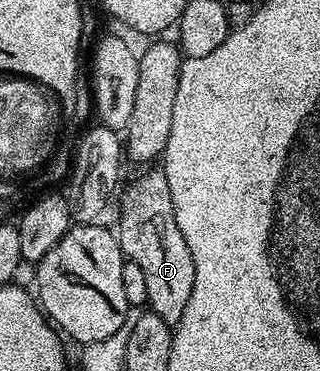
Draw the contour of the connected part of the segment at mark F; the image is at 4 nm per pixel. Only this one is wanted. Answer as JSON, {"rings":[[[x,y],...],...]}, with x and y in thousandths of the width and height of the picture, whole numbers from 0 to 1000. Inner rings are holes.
{"rings":[[[516,453],[459,456],[469,458],[438,469],[394,512],[378,512],[381,566],[369,574],[363,636],[384,695],[428,709],[450,739],[450,763],[463,771],[456,822],[466,841],[500,849],[513,871],[541,881],[556,873],[563,849],[575,849],[575,827],[588,827],[606,760],[606,712],[588,655],[575,655],[575,633],[563,633],[563,612],[550,601]]]}

